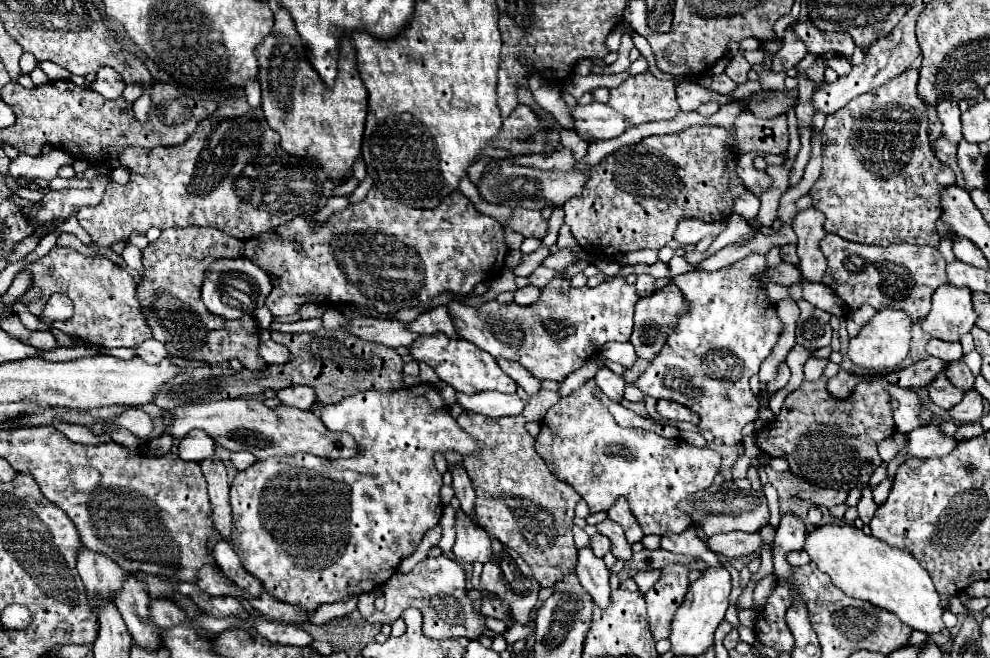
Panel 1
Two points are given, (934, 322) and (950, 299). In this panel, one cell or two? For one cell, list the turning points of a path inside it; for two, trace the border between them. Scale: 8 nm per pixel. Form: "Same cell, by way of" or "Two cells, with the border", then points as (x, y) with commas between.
Same cell, by way of (941, 311)

